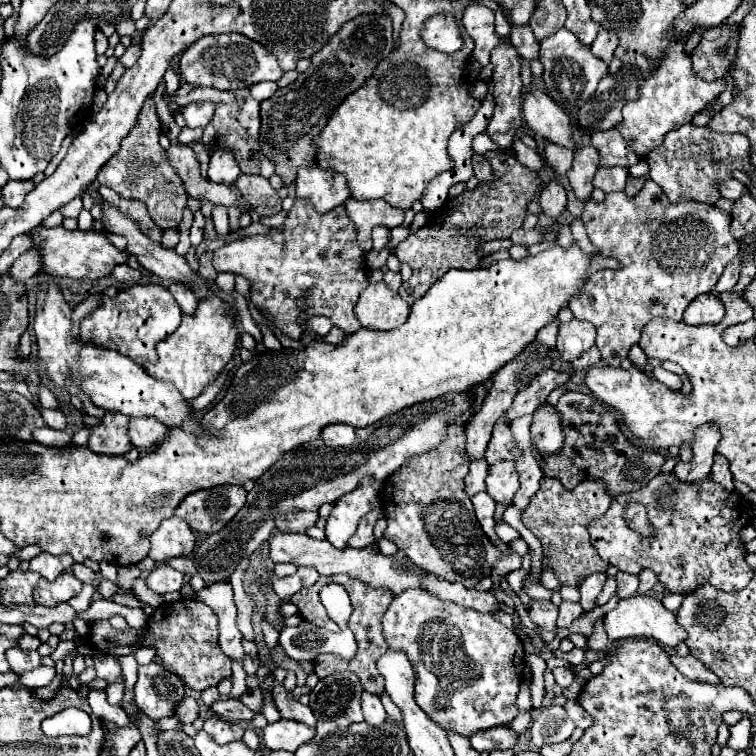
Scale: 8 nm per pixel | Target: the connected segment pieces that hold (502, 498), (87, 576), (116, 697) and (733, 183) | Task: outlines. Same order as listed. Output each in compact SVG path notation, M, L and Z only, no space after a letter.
M514 461L494 463L488 469L486 487L488 487L488 495L496 503L510 505L514 493L520 489L520 473L516 471L516 463Z
M74 563L70 569L82 583L94 583L98 579L98 575L92 569L88 569L86 565L82 565L82 563Z
M120 679L118 683L108 683L106 695L108 695L110 705L118 705L122 701L122 697L124 697L124 679Z
M726 179L726 181L722 181L722 183L718 185L718 189L720 189L722 197L726 197L726 199L730 199L730 201L736 201L736 199L740 199L740 195L746 191L746 185L740 183L740 181L736 181L736 179Z

